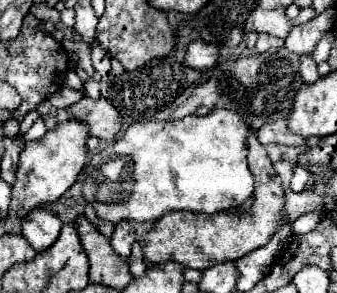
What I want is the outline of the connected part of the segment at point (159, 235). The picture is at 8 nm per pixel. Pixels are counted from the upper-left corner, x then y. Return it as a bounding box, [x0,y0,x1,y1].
[141,134,285,270]

